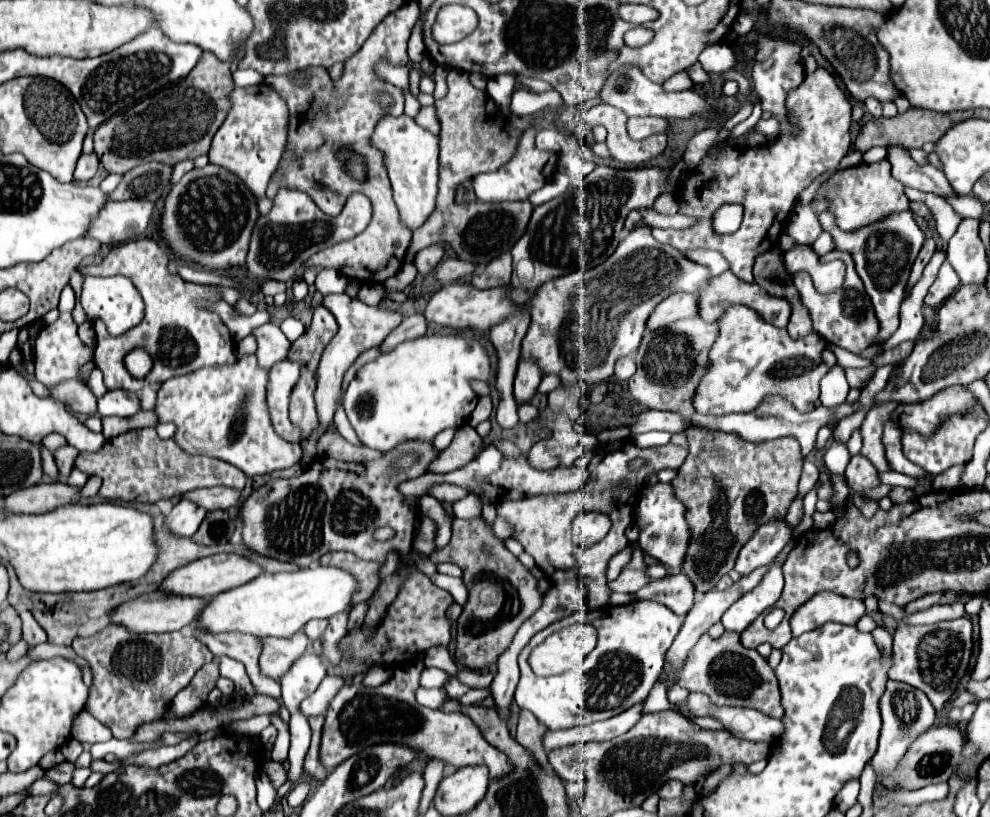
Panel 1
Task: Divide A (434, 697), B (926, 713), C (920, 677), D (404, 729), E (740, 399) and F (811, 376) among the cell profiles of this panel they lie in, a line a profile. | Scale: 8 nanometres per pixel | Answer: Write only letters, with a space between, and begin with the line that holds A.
A
B
C
D
E F

